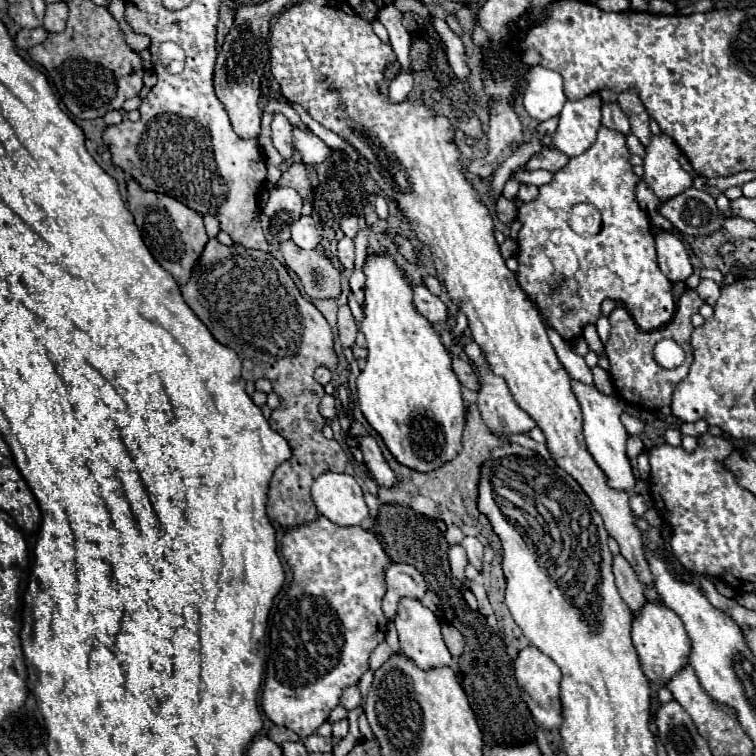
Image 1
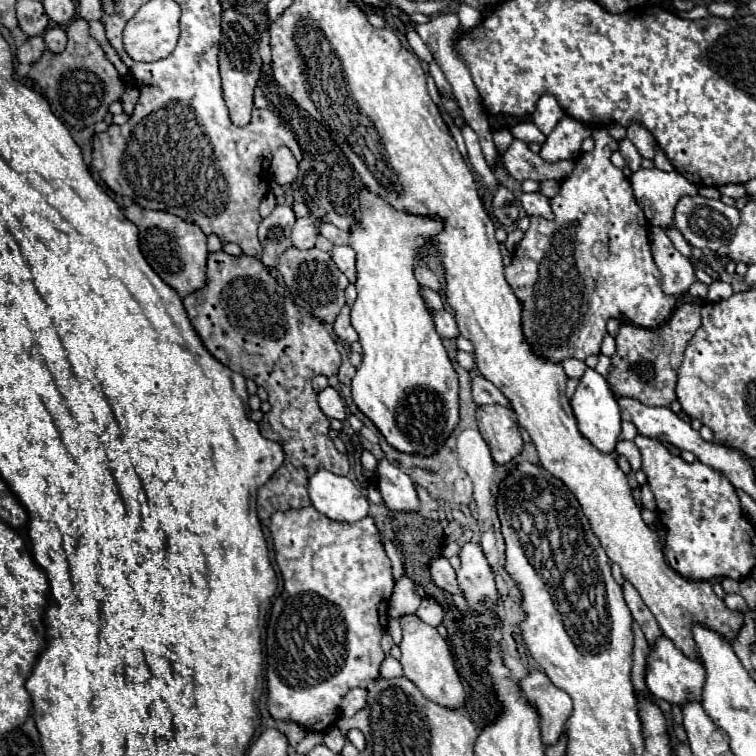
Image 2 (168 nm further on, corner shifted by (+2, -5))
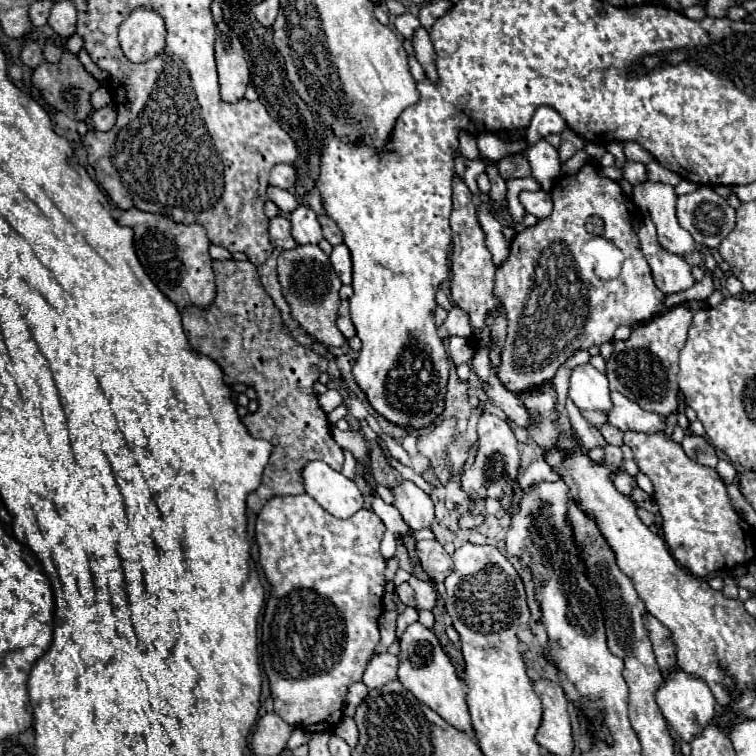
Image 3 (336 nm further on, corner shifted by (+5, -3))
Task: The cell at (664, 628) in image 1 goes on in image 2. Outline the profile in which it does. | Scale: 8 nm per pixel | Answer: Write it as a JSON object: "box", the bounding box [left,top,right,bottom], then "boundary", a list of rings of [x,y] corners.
{"box":[646,637,706,705],"boundary":[[[660,637],[656,641],[656,645],[650,649],[650,655],[646,659],[646,687],[650,689],[650,693],[658,699],[664,699],[668,703],[674,705],[686,705],[692,701],[702,701],[702,687],[706,681],[706,671],[702,667],[702,663],[692,661],[688,657],[682,655],[680,649],[676,649],[676,645],[668,639],[668,637]]]}

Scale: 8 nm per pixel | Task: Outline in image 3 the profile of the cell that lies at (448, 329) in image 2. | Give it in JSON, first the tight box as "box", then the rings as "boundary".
{"box":[443,307,471,337],"boundary":[[[453,307],[449,313],[447,313],[447,319],[443,323],[449,331],[449,335],[459,335],[459,337],[471,337],[471,325],[469,325],[469,317],[463,309],[459,307]]]}

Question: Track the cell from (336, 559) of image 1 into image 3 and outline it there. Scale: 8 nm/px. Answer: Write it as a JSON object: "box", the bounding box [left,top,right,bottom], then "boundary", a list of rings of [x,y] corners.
{"box":[255,493,387,733],"boundary":[[[303,493],[267,501],[255,527],[259,561],[271,583],[271,597],[261,623],[261,661],[271,683],[275,713],[289,725],[309,733],[331,731],[343,719],[343,699],[349,685],[361,681],[381,641],[379,617],[383,613],[387,561],[379,545],[385,525],[371,509],[361,509],[349,519],[337,519]]]}

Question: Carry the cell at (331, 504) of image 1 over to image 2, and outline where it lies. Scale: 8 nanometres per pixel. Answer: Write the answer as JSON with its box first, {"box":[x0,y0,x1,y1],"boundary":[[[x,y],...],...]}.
{"box":[308,469,368,523],"boundary":[[[320,469],[310,477],[308,485],[312,505],[334,521],[354,523],[368,515],[368,499],[362,491],[342,475]]]}

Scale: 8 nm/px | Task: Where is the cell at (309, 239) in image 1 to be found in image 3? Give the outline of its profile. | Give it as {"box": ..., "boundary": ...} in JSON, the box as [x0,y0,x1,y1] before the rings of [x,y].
{"box":[291,205,323,245],"boundary":[[[299,205],[291,213],[291,235],[293,235],[293,239],[299,245],[301,243],[313,243],[313,245],[317,245],[323,239],[317,215],[309,207]]]}

